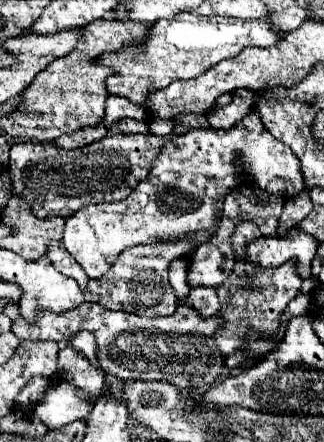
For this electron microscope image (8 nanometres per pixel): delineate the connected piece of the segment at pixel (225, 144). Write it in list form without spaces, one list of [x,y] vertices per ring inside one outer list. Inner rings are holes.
[[[250,109],[246,113],[246,117],[240,119],[228,131],[210,127],[210,129],[188,131],[186,135],[174,137],[172,141],[168,141],[162,147],[158,159],[154,161],[154,165],[150,169],[148,179],[140,181],[140,185],[130,193],[128,199],[116,201],[116,203],[88,205],[88,207],[78,209],[74,215],[70,215],[64,225],[62,241],[66,245],[66,251],[78,261],[78,265],[86,271],[86,275],[92,279],[102,277],[126,247],[136,247],[136,245],[146,245],[146,243],[152,245],[152,243],[184,241],[190,235],[196,235],[198,231],[216,235],[216,227],[222,217],[224,199],[240,185],[238,179],[242,179],[242,177],[252,179],[260,189],[264,189],[268,193],[276,193],[284,199],[290,199],[294,193],[306,191],[298,157],[282,141],[276,141],[264,129],[260,115],[254,111],[256,109]]]

